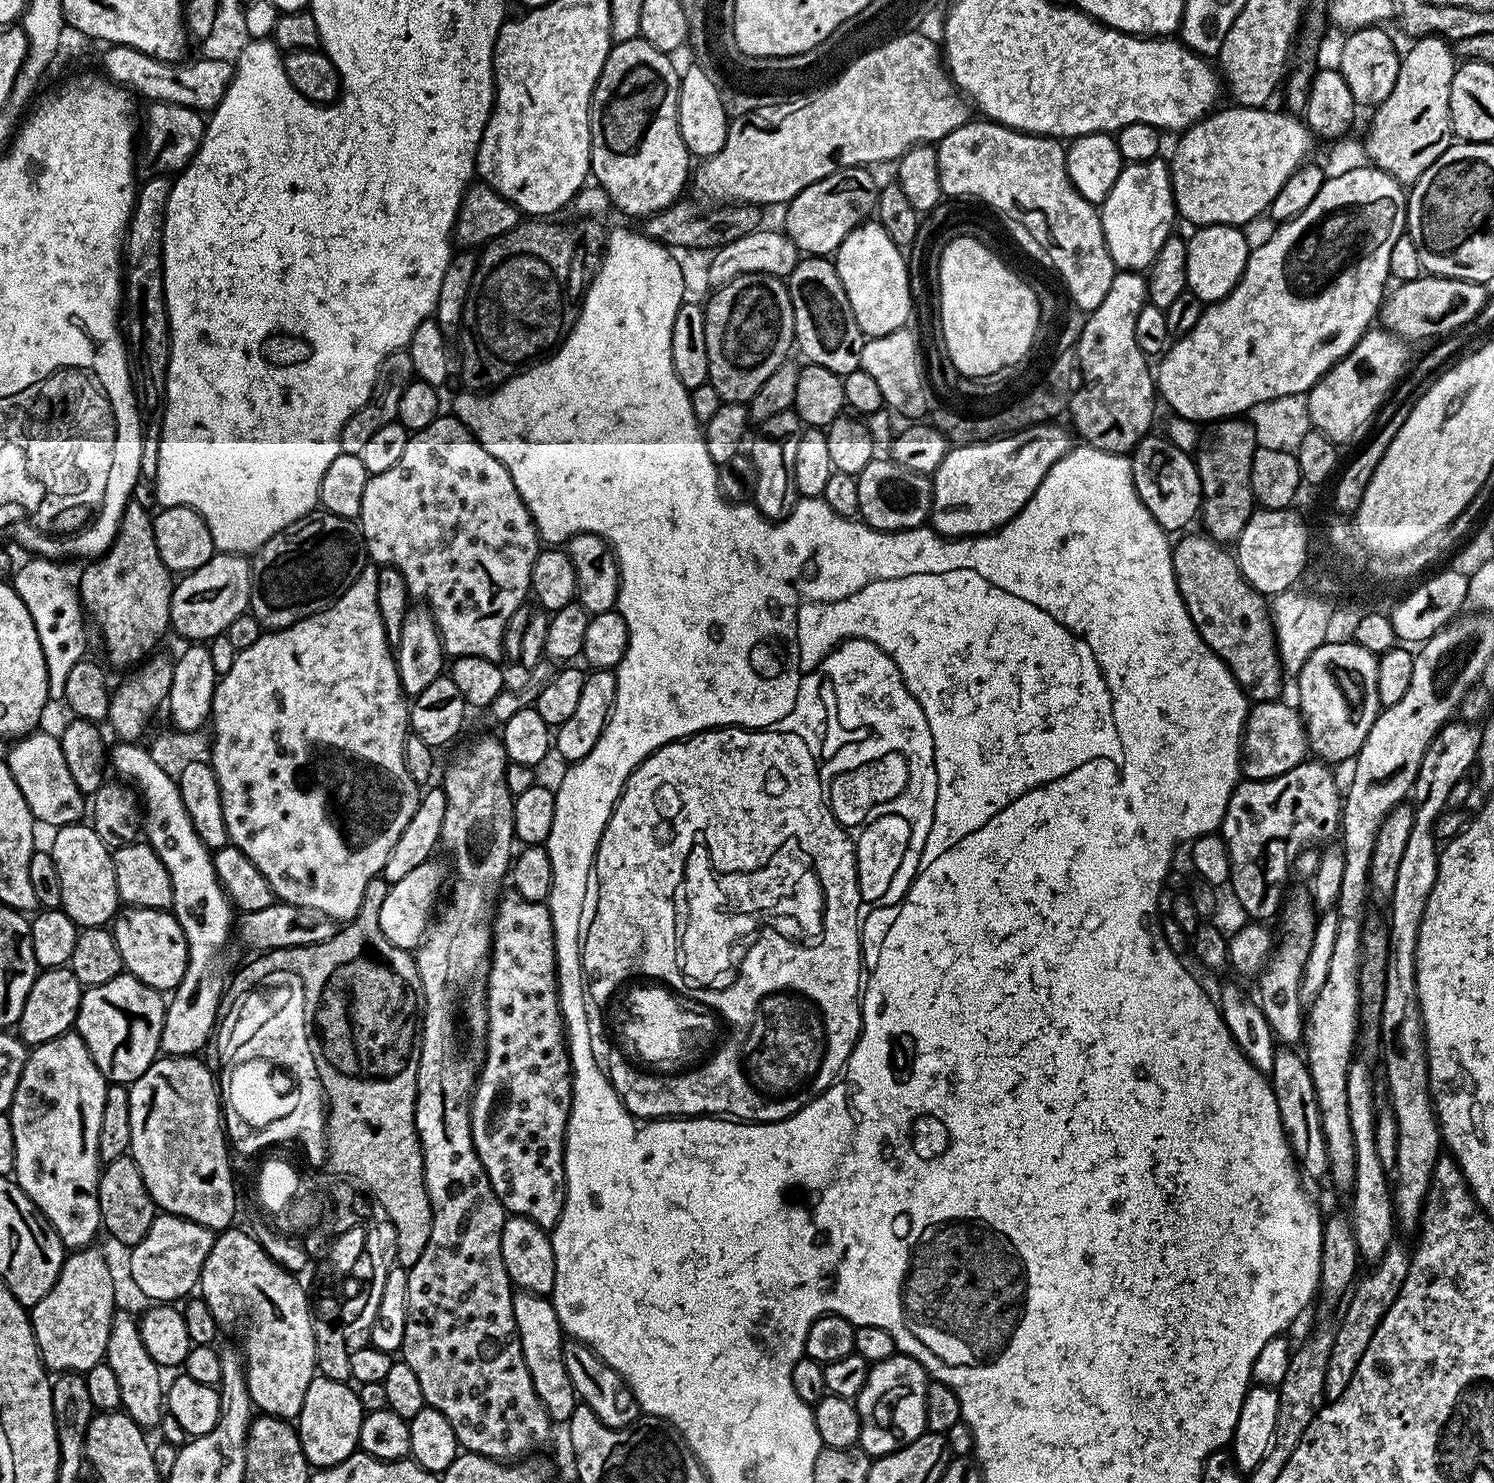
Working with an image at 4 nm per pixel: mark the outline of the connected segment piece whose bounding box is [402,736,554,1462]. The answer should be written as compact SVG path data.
M480 736L472 745L469 746L465 752L460 752L452 761L448 764L448 769L444 772L444 781L442 781L442 787L446 794L446 818L442 818L442 834L440 835L440 844L442 848L452 855L452 868L450 864L450 872L456 877L451 877L450 883L446 888L446 896L448 892L448 901L441 903L438 908L438 915L429 923L428 931L425 932L423 940L420 941L420 947L415 949L414 955L416 958L416 969L420 975L420 981L422 982L422 1031L420 1033L420 1061L418 1062L418 1082L416 1083L416 1132L420 1136L420 1148L424 1151L424 1185L428 1191L428 1200L432 1203L432 1229L430 1230L430 1242L426 1242L426 1250L422 1250L422 1258L418 1258L418 1262L414 1262L414 1266L408 1269L408 1313L406 1314L406 1338L404 1339L404 1347L402 1349L402 1363L406 1366L410 1366L410 1370L414 1370L414 1374L418 1374L418 1382L422 1385L422 1394L424 1395L424 1403L429 1408L438 1410L442 1414L446 1414L446 1422L450 1422L450 1426L454 1426L454 1434L456 1440L460 1443L461 1449L477 1452L479 1456L489 1456L492 1460L502 1460L505 1462L516 1462L521 1458L527 1457L535 1448L540 1448L548 1440L548 1435L551 1434L552 1428L554 1428L554 1421L548 1417L548 1412L542 1406L542 1402L538 1398L538 1394L534 1390L534 1382L530 1378L530 1370L526 1370L526 1358L522 1358L522 1346L520 1345L520 1339L516 1333L516 1323L514 1322L514 1310L512 1309L512 1298L514 1295L514 1285L511 1280L508 1279L506 1266L502 1260L502 1228L506 1219L506 1213L502 1202L498 1198L498 1194L494 1194L494 1186L490 1182L490 1178L486 1174L486 1170L482 1166L482 1162L478 1158L478 1150L474 1146L474 1138L472 1137L472 1092L476 1088L476 1078L480 1074L480 1069L484 1067L484 1051L488 1045L488 971L492 965L492 924L496 921L496 905L502 895L502 889L506 884L506 877L509 875L512 861L514 859L514 818L512 817L512 802L513 795L512 791L506 786L506 770L508 769L510 761L506 750L504 749L503 743L499 739L496 740L492 736Z

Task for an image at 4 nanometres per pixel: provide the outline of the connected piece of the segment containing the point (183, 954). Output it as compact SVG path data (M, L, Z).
M128 906L115 917L110 931L118 942L119 953L122 954L127 975L146 982L146 986L155 988L161 994L171 993L182 982L188 969L188 939L186 934L182 934L182 926L171 911Z

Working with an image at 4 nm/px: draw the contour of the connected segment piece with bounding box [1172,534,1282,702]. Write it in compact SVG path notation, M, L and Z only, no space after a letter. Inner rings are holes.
M1207 534L1186 535L1172 544L1172 569L1198 634L1215 656L1228 665L1249 701L1277 699L1281 695L1282 665L1269 601L1245 582L1235 555L1225 545Z

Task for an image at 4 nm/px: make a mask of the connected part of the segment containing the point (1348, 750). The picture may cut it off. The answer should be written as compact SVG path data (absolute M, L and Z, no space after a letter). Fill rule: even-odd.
M1355 642L1332 643L1318 646L1318 650L1306 658L1298 674L1298 711L1304 722L1309 749L1321 761L1337 766L1360 753L1362 742L1366 742L1366 734L1370 734L1370 726L1374 726L1382 705L1378 698L1377 657L1373 652Z

